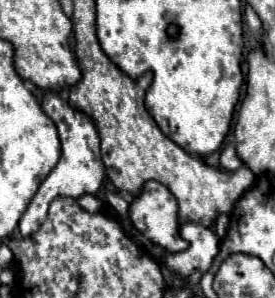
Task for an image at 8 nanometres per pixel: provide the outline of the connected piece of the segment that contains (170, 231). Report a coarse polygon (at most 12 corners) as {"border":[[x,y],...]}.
{"border":[[151,180],[129,202],[133,226],[169,254],[189,248],[177,200]]}

